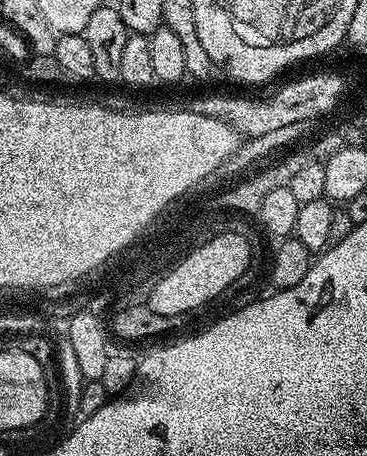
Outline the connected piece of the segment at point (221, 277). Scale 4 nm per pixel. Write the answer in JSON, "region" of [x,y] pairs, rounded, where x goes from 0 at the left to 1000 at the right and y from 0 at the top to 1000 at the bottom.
{"region":[[[597,507],[575,533],[550,529],[561,544],[550,553],[529,553],[529,561],[493,579],[485,596],[471,596],[463,614],[441,621],[441,632],[420,638],[422,678],[460,682],[469,691],[507,693],[537,675],[559,671],[569,658],[616,640],[681,588],[681,535],[649,509]]]}

